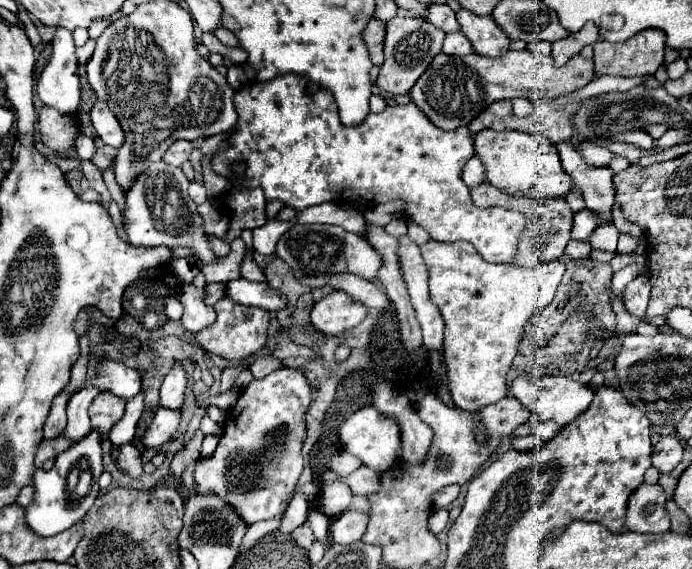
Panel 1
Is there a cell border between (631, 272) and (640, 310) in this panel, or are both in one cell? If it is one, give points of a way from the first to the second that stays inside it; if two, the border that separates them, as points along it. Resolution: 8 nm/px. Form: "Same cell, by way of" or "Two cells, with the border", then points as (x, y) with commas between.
Two cells, with the border (623, 302), (626, 287), (634, 279), (636, 279), (636, 277), (639, 277), (640, 275)

